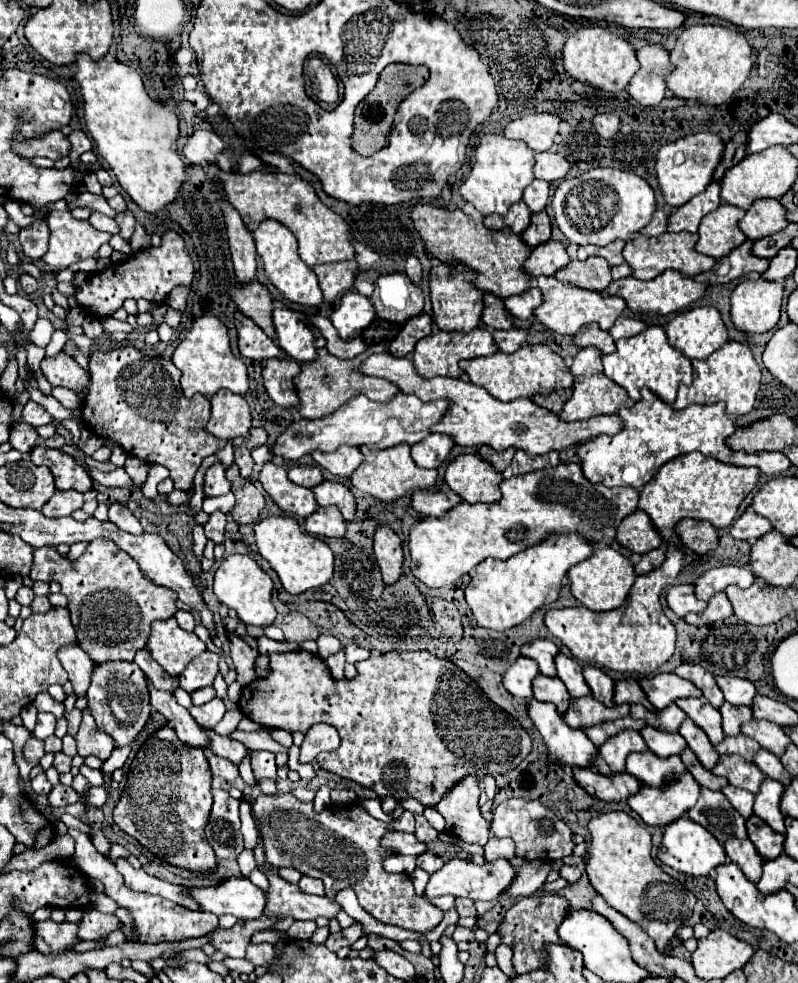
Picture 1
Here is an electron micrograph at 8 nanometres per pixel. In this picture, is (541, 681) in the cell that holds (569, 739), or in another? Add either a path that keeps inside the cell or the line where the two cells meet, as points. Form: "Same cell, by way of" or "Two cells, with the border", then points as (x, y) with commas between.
Two cells, with the border (533, 697), (540, 702), (552, 703), (554, 706), (556, 706), (557, 713), (560, 714), (560, 716), (565, 717)

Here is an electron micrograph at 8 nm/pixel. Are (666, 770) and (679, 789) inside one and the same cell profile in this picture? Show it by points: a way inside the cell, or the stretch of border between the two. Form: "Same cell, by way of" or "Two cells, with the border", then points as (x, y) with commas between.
Two cells, with the border (643, 785), (651, 786), (652, 788), (663, 788), (687, 771)

